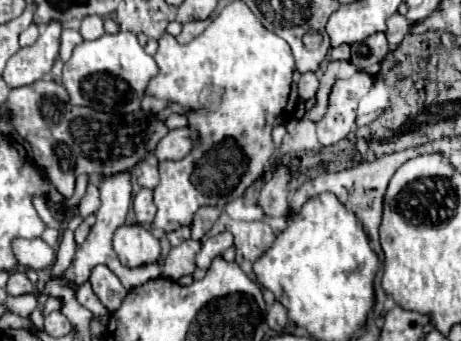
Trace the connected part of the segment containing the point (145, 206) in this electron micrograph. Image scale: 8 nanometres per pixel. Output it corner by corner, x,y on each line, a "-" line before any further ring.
142,188
134,196
134,212
136,212
138,224
152,226
152,220
154,220
154,214
156,214
156,206
154,206
154,200
152,200
152,190

